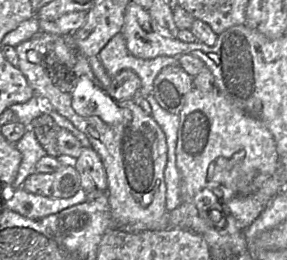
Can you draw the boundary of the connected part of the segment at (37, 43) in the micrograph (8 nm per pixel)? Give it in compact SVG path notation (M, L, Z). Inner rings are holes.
M38 32L32 38L27 41L24 41L18 44L16 47L16 52L19 58L18 68L26 77L28 84L34 90L35 95L38 97L42 97L48 100L49 109L57 112L61 116L67 118L78 130L83 132L90 141L90 147L93 148L98 155L100 156L102 163L104 165L107 180L108 180L108 188L106 194L109 199L110 205L110 213L113 218L123 227L123 229L127 231L159 231L170 228L169 226L169 212L166 209L166 183L164 180L164 172L167 165L168 160L168 147L166 143L166 135L162 128L158 125L158 123L154 120L151 115L148 115L144 112L144 110L135 103L133 99L117 101L110 96L106 89L104 89L98 82L95 77L92 69L88 63L88 58L85 57L78 49L75 41L74 35L57 35L57 34L49 34L45 32ZM154 192L154 198L151 204L147 207L141 206L141 199L146 193Z

